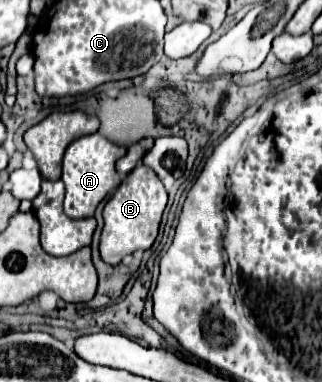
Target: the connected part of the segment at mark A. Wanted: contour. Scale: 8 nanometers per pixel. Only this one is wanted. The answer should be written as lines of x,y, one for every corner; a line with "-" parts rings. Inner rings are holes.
100,133
84,135
76,141
72,141
64,153
64,163
62,163
62,181
66,185
66,197
64,197
64,213
72,219
86,219
92,217
98,203
112,193
120,179
114,169
114,163
126,153
126,147
120,147

